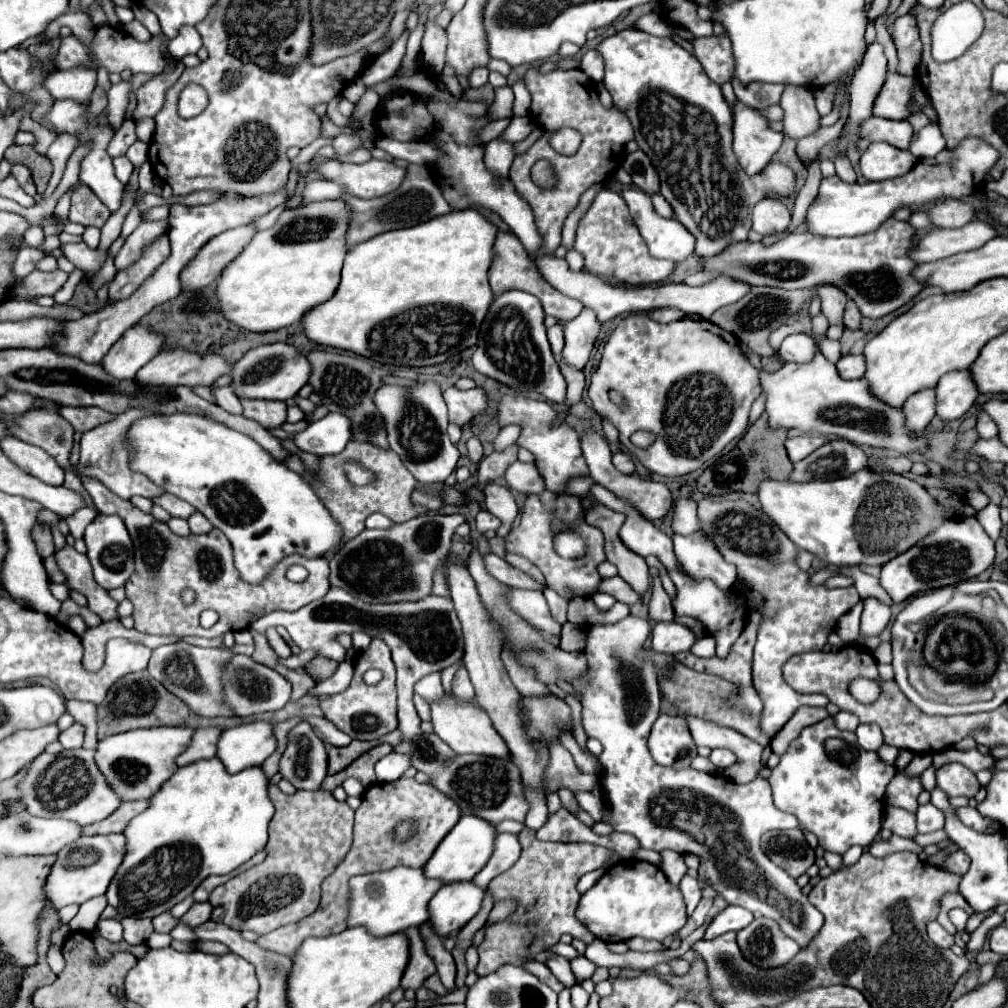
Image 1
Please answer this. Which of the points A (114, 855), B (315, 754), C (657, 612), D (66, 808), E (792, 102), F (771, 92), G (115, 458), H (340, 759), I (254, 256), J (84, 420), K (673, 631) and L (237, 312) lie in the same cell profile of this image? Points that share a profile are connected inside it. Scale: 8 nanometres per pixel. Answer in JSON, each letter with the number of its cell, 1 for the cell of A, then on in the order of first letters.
{"A":1,"B":2,"C":3,"D":4,"E":5,"F":6,"G":7,"H":8,"I":9,"J":10,"K":11,"L":9}

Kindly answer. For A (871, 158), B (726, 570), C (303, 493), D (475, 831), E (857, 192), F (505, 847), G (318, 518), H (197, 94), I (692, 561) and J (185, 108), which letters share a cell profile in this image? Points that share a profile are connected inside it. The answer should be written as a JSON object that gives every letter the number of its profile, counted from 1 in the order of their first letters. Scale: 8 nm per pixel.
{"A":1,"B":2,"C":3,"D":4,"E":5,"F":6,"G":3,"H":7,"I":2,"J":7}

